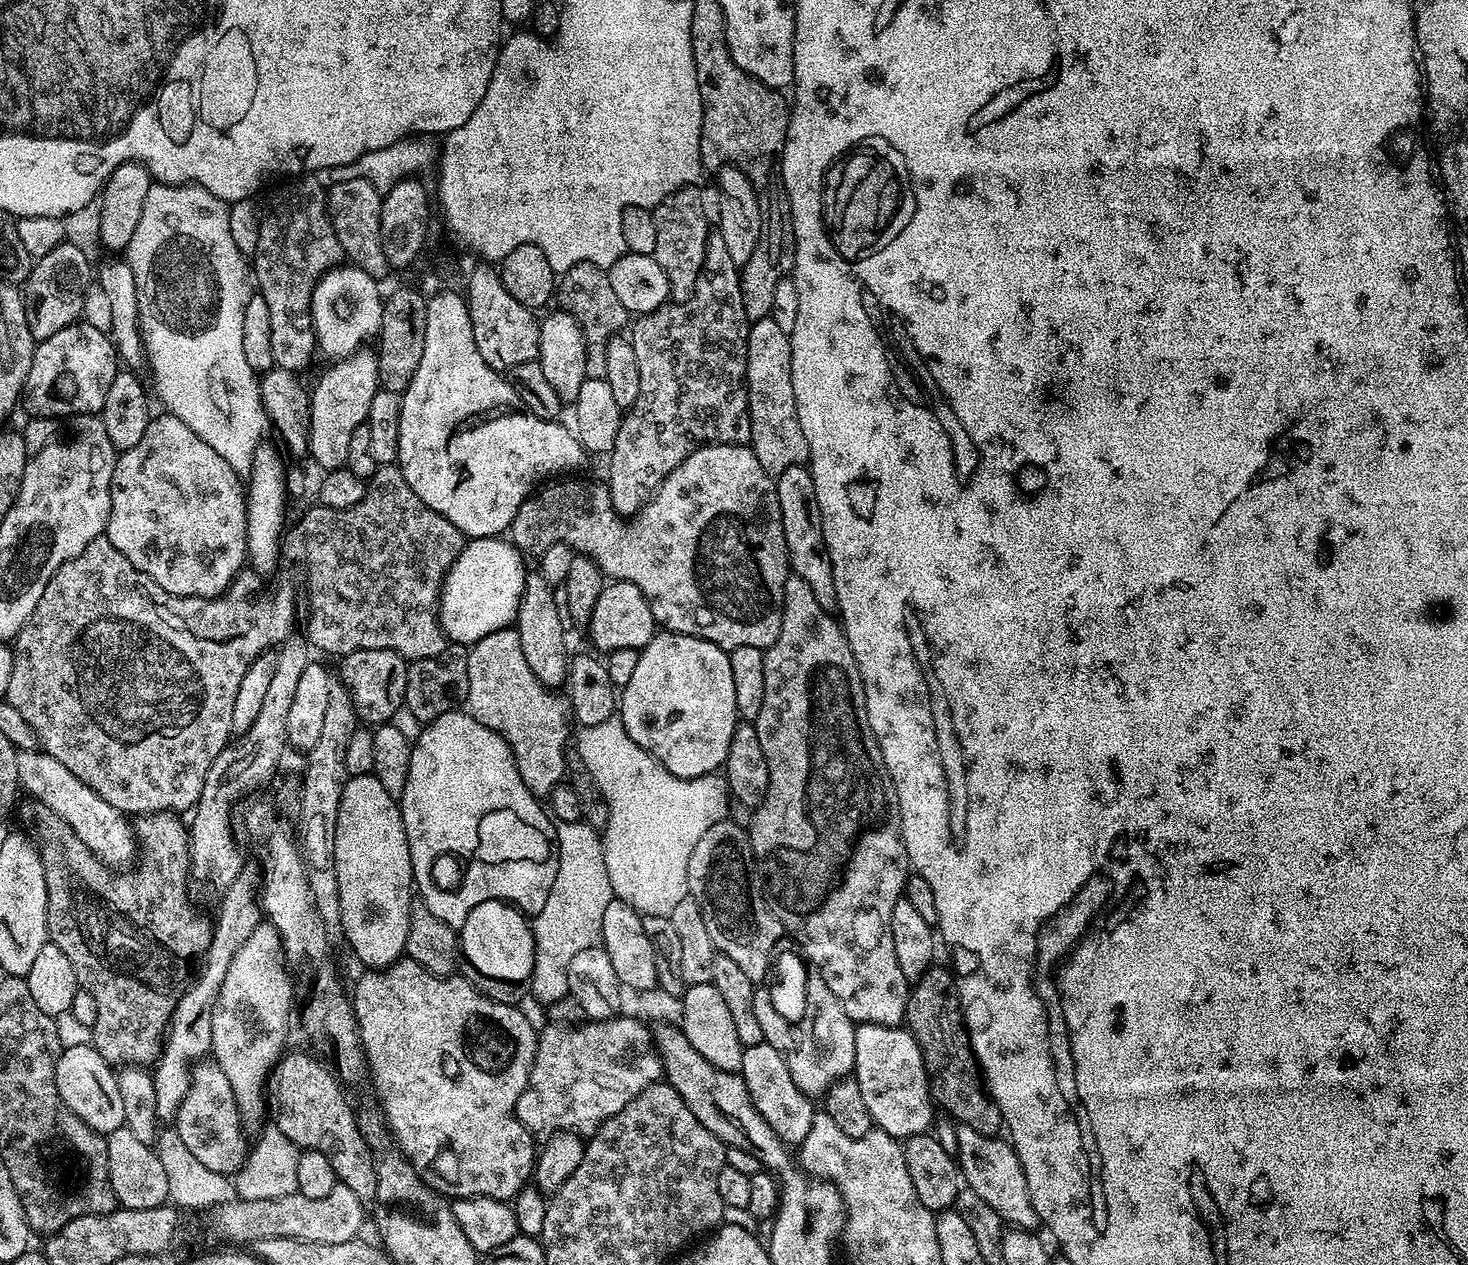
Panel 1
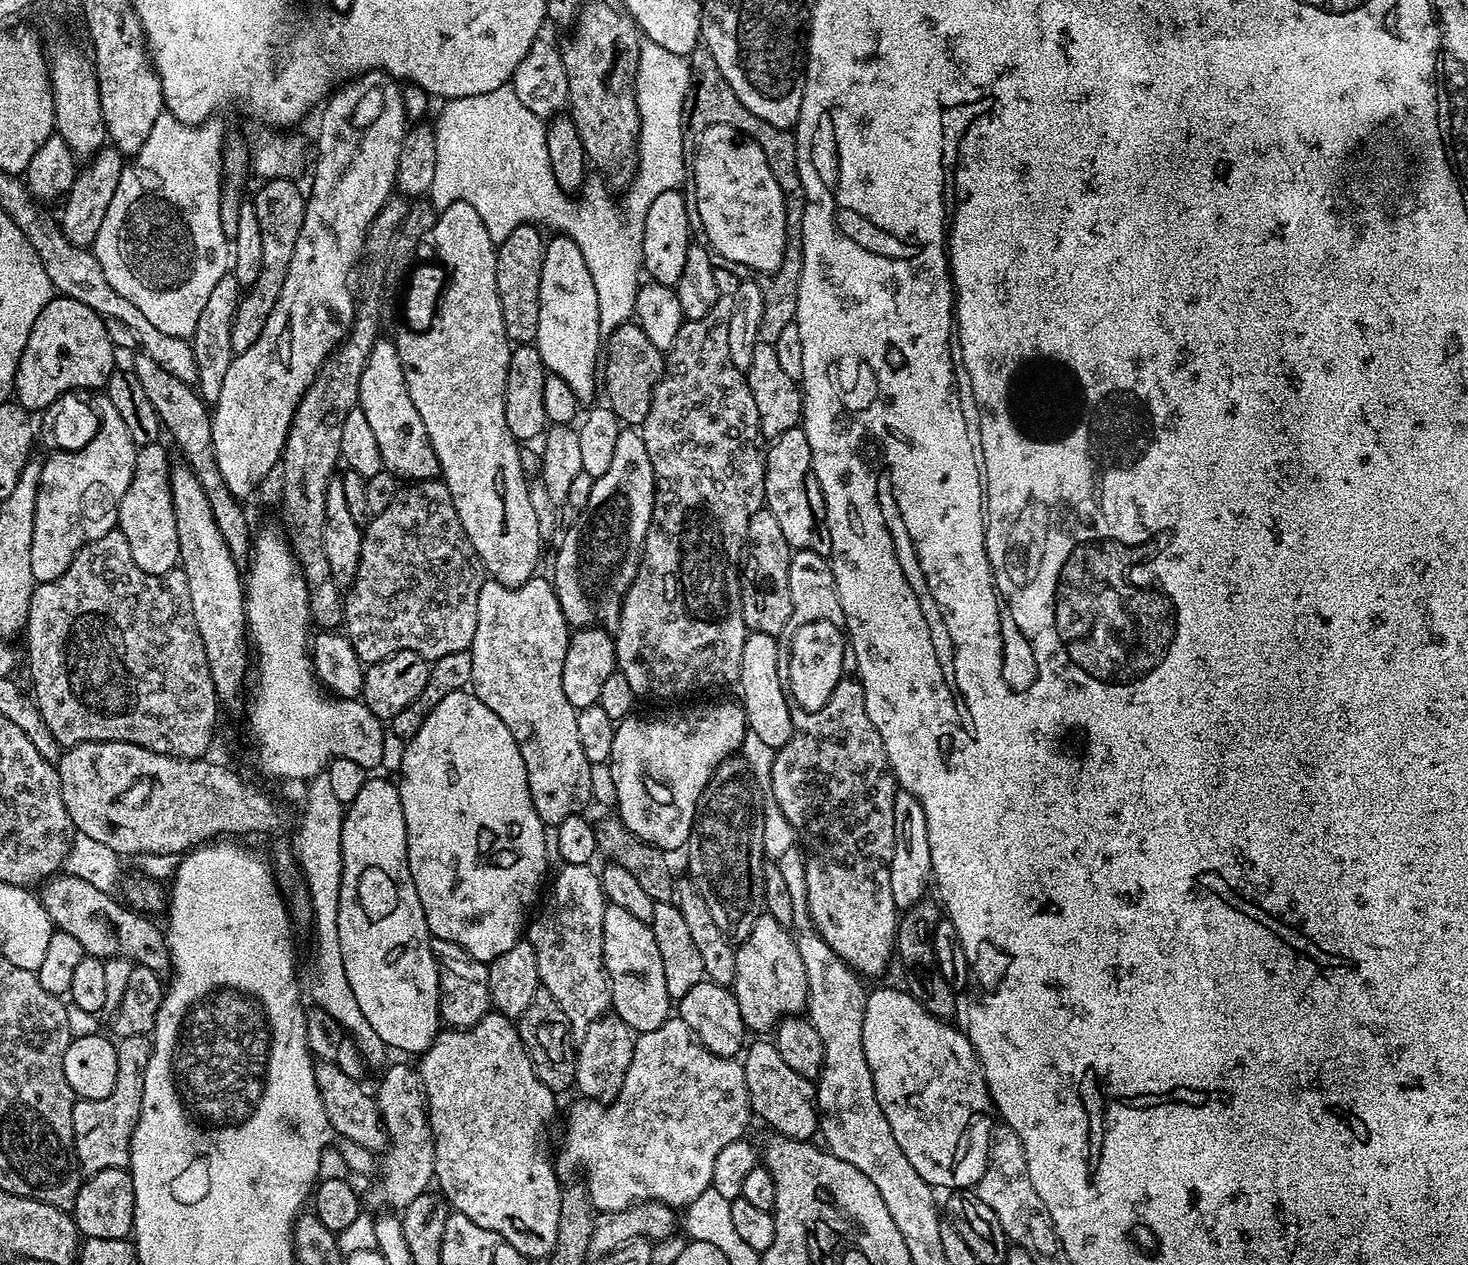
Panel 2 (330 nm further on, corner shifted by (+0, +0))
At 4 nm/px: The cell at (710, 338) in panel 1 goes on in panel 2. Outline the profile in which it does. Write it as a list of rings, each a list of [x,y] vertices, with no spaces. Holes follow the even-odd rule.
[[[717,266],[714,278],[718,286],[718,298],[710,310],[697,320],[685,320],[681,324],[674,342],[666,350],[664,372],[656,388],[652,391],[650,414],[646,414],[644,423],[639,429],[640,437],[646,442],[646,454],[650,454],[650,466],[654,466],[656,493],[654,494],[654,510],[652,521],[646,534],[644,553],[640,556],[640,568],[636,572],[634,582],[624,595],[620,611],[620,627],[615,633],[616,667],[630,682],[630,690],[638,698],[644,696],[684,696],[687,692],[700,692],[703,688],[712,688],[715,684],[735,685],[740,678],[742,666],[742,646],[749,629],[744,621],[744,608],[740,605],[740,577],[742,575],[742,553],[748,539],[748,526],[752,515],[759,508],[765,507],[764,502],[764,457],[766,441],[760,432],[758,422],[758,406],[754,406],[754,394],[750,394],[745,373],[730,358],[730,314],[734,310],[734,298],[738,294],[741,282],[739,275],[732,273],[728,266]]]

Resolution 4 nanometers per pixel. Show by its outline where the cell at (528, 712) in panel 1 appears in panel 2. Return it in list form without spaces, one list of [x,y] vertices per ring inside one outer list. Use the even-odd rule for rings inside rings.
[[[491,578],[485,579],[478,594],[478,626],[472,639],[472,683],[471,691],[514,734],[514,742],[522,754],[526,766],[526,778],[530,786],[530,798],[538,818],[546,826],[555,826],[566,818],[581,815],[587,804],[593,803],[590,786],[592,764],[582,754],[578,739],[578,709],[570,706],[566,693],[562,691],[562,662],[566,662],[566,650],[570,625],[562,614],[562,606],[556,590],[547,579],[533,578],[525,584],[511,588]]]

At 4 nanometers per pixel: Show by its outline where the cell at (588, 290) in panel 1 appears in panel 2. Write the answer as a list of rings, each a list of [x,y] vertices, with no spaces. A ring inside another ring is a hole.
[[[629,322],[618,326],[606,336],[606,351],[602,356],[602,396],[605,396],[607,407],[620,419],[621,425],[640,426],[643,425],[646,414],[650,414],[650,402],[652,391],[664,372],[665,353],[640,329],[639,324]]]

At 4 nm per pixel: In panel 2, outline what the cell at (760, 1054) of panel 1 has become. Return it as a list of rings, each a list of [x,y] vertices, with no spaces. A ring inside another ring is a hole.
[[[756,1038],[742,1052],[742,1063],[746,1074],[748,1102],[753,1113],[756,1112],[769,1124],[775,1135],[791,1140],[811,1141],[820,1127],[820,1114],[816,1111],[816,1085],[802,1078],[795,1070],[790,1070],[782,1062],[775,1043],[768,1038]]]

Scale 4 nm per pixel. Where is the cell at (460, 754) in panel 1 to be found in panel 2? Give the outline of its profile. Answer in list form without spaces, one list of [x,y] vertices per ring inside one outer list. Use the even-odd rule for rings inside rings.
[[[461,690],[454,694],[446,694],[446,698],[442,698],[442,702],[434,706],[434,710],[430,710],[426,722],[422,722],[422,730],[418,730],[418,734],[414,734],[414,738],[405,743],[399,760],[401,780],[398,780],[398,787],[402,798],[402,814],[406,818],[408,865],[410,874],[414,878],[414,886],[418,890],[418,902],[422,902],[422,910],[426,914],[428,931],[435,939],[462,946],[462,950],[466,950],[466,954],[470,954],[476,960],[491,962],[494,958],[498,958],[498,954],[506,954],[510,946],[514,946],[522,939],[526,921],[529,919],[528,907],[535,902],[536,895],[540,892],[540,883],[544,880],[544,871],[547,870],[548,860],[550,860],[544,837],[546,825],[541,822],[534,810],[534,802],[530,798],[530,786],[526,778],[526,766],[514,742],[514,734],[510,734],[506,722],[502,722],[502,718],[498,718],[498,714],[490,710],[490,706],[482,703],[475,692]]]

